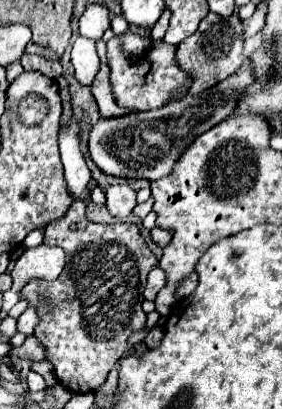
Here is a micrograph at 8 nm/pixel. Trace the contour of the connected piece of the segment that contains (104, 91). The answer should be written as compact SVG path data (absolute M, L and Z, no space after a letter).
M101 63L99 73L97 73L91 85L91 93L93 93L93 97L95 97L95 101L103 117L119 117L119 115L125 115L127 113L127 109L117 107L117 103L115 103L115 99L111 95L109 67L103 65L103 63Z

